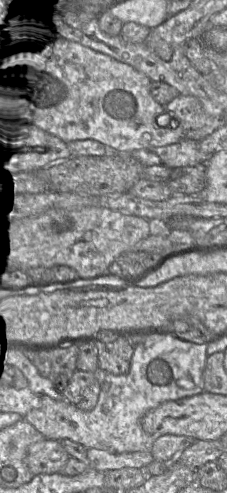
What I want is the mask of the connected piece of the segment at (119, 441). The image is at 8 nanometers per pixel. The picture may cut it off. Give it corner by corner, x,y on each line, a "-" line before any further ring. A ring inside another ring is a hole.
172,334
142,337
142,342
134,347
126,374
98,372
100,393
93,410
83,411
64,399
55,400
42,395
39,405
28,411
24,418
45,439
70,439
86,448
97,448
111,453
151,452
155,439
142,429
142,417
166,401
204,392
203,372
209,343
184,341

